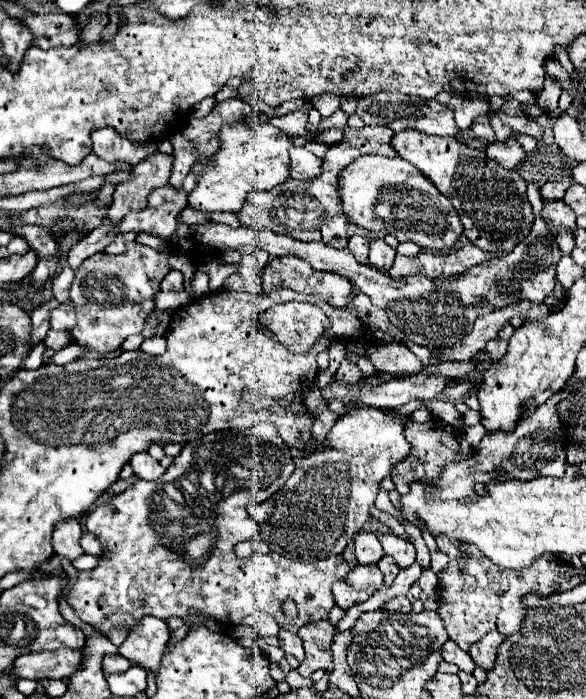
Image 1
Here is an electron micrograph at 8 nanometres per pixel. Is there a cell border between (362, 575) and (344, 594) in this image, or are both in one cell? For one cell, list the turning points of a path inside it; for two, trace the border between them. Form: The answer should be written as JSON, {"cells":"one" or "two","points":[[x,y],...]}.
{"cells":"two","points":[[346,581],[357,590],[371,589],[373,592]]}

